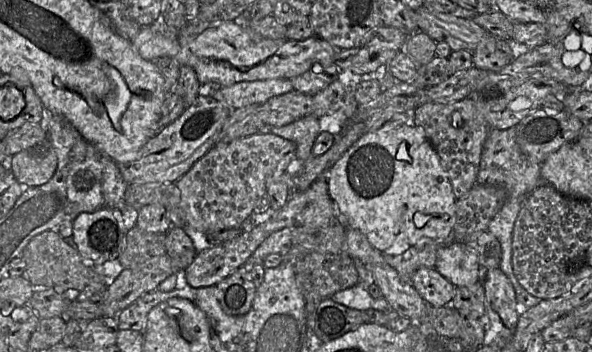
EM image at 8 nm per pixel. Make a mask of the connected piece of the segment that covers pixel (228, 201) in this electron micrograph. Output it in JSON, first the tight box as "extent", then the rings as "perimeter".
{"extent":[177,133,297,252],"perimeter":[[[257,133],[228,143],[219,143],[199,159],[177,182],[181,207],[185,213],[185,232],[193,239],[197,252],[209,248],[205,236],[241,227],[267,191],[270,176],[282,176],[297,159],[297,146],[273,133]]]}

